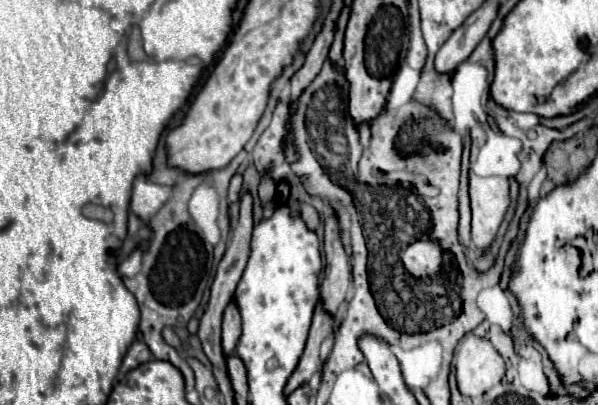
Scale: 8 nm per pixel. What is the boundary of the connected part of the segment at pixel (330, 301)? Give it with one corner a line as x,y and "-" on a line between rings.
334,216
326,218
324,252
326,252
326,270
324,270
326,276
320,286
320,300
324,308
334,316
350,290
350,264

